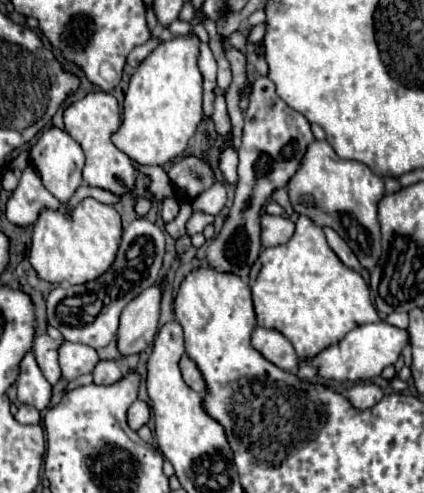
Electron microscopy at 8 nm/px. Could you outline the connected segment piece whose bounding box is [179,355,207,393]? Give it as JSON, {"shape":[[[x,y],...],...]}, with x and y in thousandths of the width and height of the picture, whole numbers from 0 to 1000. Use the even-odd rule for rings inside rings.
{"shape":[[[432,720],[432,724],[427,724],[422,744],[427,744],[427,753],[432,753],[432,769],[436,769],[436,777],[441,777],[455,793],[465,793],[465,797],[488,793],[488,785],[483,785],[483,769],[479,769],[479,761],[474,761],[465,736],[460,736],[446,720]]]}

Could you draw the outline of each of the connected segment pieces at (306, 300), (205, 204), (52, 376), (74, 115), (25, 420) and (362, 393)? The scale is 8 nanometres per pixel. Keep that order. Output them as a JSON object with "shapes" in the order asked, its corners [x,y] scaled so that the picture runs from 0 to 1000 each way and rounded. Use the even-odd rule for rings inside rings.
{"shapes":[[[[724,440],[700,444],[696,473],[677,493],[616,509],[587,554],[587,582],[597,590],[606,659],[663,671],[691,696],[710,728],[700,761],[738,777],[748,777],[752,765],[719,724],[800,696],[842,659],[894,651],[856,562],[800,529],[762,465],[738,456]]],[[[507,367],[488,387],[479,387],[450,416],[455,428],[474,428],[474,432],[493,432],[493,436],[512,436],[535,412],[535,391],[531,379]]],[[[87,680],[78,696],[78,716],[101,765],[130,781],[144,769],[144,748],[134,736],[134,708],[139,700],[116,680]]],[[[248,185],[205,189],[196,201],[172,205],[153,221],[149,245],[153,245],[158,270],[177,286],[191,290],[196,310],[200,310],[196,367],[210,371],[215,379],[238,379],[238,383],[252,383],[252,387],[262,387],[271,396],[285,396],[285,400],[309,391],[314,375],[318,375],[314,327],[262,290],[262,270],[271,270],[281,249],[285,249],[276,201],[262,189],[248,189]]],[[[50,822],[45,834],[40,834],[40,842],[35,842],[35,850],[45,858],[54,858],[54,862],[78,862],[78,858],[92,858],[97,838],[78,822]]],[[[833,781],[818,793],[818,809],[833,817],[833,826],[842,826],[847,834],[861,834],[870,826],[880,826],[884,817],[894,817],[903,805],[899,789],[889,781]]]]}

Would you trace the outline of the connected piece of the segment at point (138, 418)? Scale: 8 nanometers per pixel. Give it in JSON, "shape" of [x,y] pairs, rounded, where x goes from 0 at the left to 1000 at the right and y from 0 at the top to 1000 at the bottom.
{"shape":[[[318,813],[300,834],[300,858],[314,874],[323,874],[333,862],[351,854],[351,822],[342,813]]]}

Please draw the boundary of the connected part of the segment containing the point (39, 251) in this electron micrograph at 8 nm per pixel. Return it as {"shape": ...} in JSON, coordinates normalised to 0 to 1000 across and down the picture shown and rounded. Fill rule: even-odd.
{"shape":[[[200,400],[167,428],[106,424],[78,460],[68,533],[116,574],[205,574],[257,546],[285,485],[285,440],[262,416]]]}

